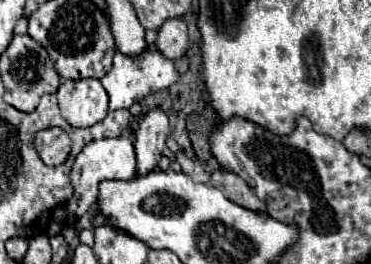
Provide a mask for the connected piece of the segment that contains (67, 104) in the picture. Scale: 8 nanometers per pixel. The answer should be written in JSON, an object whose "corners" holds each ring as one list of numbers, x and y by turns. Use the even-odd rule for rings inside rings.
{"corners":[[63,80,57,90,61,116,77,128,93,126,107,116,107,92,99,80]]}

